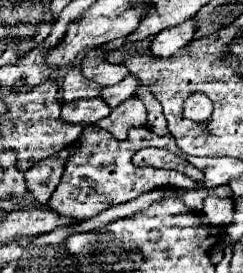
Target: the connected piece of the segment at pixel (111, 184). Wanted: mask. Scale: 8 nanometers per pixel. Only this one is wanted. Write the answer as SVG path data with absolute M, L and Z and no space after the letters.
M91 125L91 129L85 129L83 131L83 135L81 135L81 141L79 141L79 147L77 147L77 151L75 151L75 157L71 157L71 161L67 161L67 169L65 169L65 173L63 173L63 177L61 177L61 183L59 183L59 187L55 189L55 193L53 193L53 197L51 197L51 201L49 201L49 205L59 213L59 215L65 215L65 217L75 217L75 219L91 219L91 217L95 217L95 215L99 215L103 209L107 209L107 207L111 207L111 205L119 205L119 203L127 203L127 201L131 201L135 199L135 197L139 197L141 193L147 193L147 191L151 191L151 189L157 189L157 187L165 187L165 186L175 186L179 188L191 188L191 185L199 185L199 182L194 182L192 180L177 180L176 174L168 174L165 170L160 170L156 168L139 168L135 167L133 163L131 163L131 157L139 151L139 149L143 149L143 147L165 147L165 149L169 149L169 151L173 151L175 155L181 155L182 158L184 154L177 145L175 145L175 139L171 137L171 135L155 135L151 129L147 129L147 127L131 127L129 129L129 137L125 139L125 141L115 141L109 133L103 133L103 131L99 131L99 129L95 129L93 125Z

